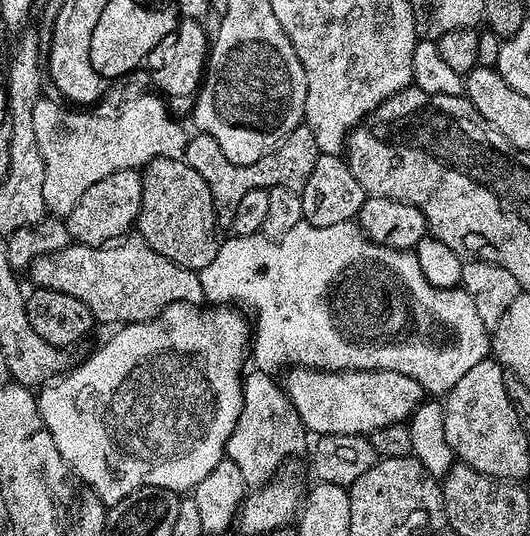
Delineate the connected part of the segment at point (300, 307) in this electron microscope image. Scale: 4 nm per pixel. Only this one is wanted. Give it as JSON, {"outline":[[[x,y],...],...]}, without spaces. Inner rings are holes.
{"outline":[[[306,221],[298,225],[285,237],[268,239],[266,235],[236,235],[220,242],[217,253],[209,265],[198,271],[204,300],[212,304],[238,305],[240,308],[255,310],[253,315],[253,363],[260,371],[279,373],[292,367],[314,367],[317,371],[392,371],[405,373],[425,384],[425,391],[431,397],[447,394],[447,344],[428,341],[402,341],[389,347],[347,346],[331,328],[327,307],[324,307],[324,290],[328,280],[339,271],[349,258],[373,251],[374,243],[359,230],[354,222],[328,227],[314,227]]]}

